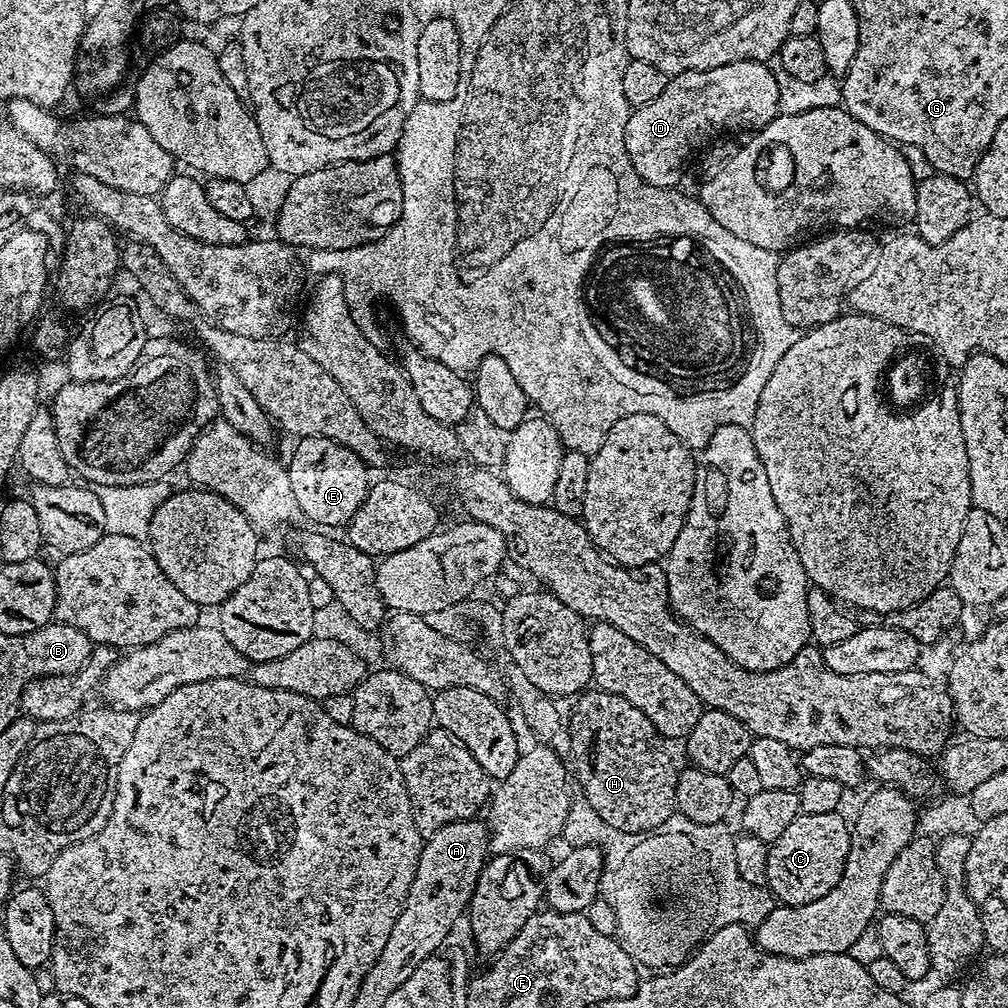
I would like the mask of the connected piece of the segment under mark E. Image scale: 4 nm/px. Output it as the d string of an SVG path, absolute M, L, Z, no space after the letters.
M303 438L297 444L300 445L293 450L292 461L287 461L286 467L290 478L290 490L294 490L294 498L301 513L305 517L309 516L314 523L325 524L328 528L336 528L339 524L340 527L348 525L354 518L358 506L362 506L370 487L368 465L361 462L354 450L346 450L346 446L330 438Z

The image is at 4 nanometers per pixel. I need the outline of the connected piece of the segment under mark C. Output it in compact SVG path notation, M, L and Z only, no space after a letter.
M839 811L830 814L797 814L794 822L790 822L790 826L786 826L786 830L782 830L782 834L771 841L766 862L766 888L781 905L789 908L806 906L806 902L814 902L830 894L838 878L842 878L852 834L849 821L844 821L840 815Z

